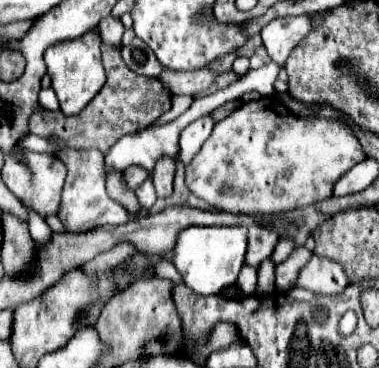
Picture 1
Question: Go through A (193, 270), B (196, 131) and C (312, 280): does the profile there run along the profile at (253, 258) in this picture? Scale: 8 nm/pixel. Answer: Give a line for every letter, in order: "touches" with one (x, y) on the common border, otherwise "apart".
A: touches (246, 246)
B: apart
C: apart

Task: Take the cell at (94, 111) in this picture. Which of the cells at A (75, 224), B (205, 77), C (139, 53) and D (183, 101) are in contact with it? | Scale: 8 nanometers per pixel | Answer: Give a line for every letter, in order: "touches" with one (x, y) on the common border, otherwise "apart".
A: touches (83, 149)
B: touches (164, 86)
C: touches (133, 70)
D: touches (163, 112)

